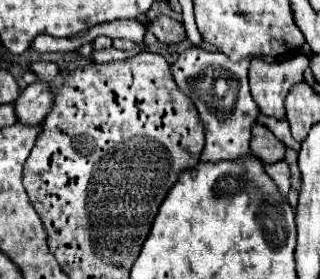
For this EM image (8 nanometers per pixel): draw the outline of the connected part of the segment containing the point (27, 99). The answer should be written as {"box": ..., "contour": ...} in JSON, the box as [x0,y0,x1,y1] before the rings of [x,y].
{"box":[16,81,54,125],"contour":[[[34,81],[16,99],[16,115],[20,123],[36,125],[46,119],[54,105],[54,93],[46,81]]]}

